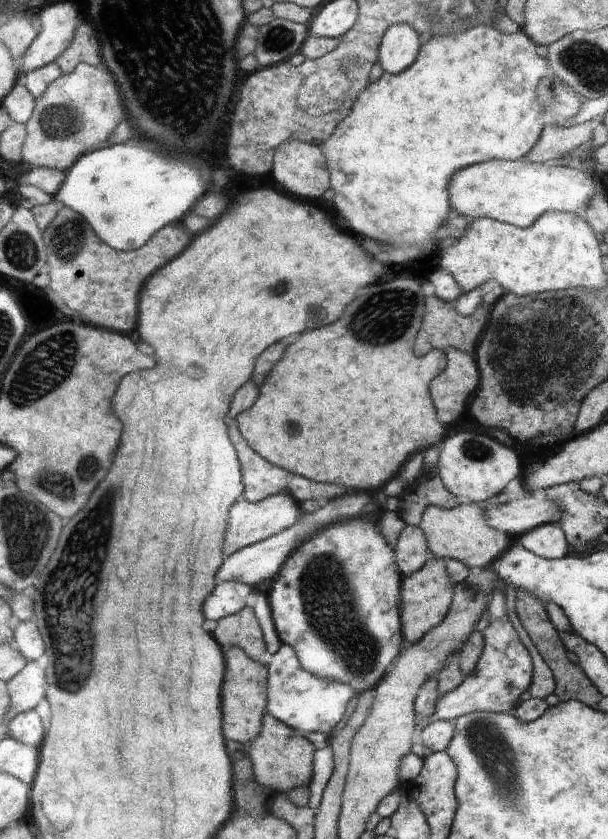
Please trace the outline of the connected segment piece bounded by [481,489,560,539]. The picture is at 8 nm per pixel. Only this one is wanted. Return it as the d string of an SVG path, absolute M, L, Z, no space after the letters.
M543 489L526 491L524 497L511 497L504 504L490 500L482 503L481 507L486 508L486 520L491 526L498 529L498 532L510 533L510 536L517 539L542 524L556 523L556 518L560 515L558 505L546 496Z

